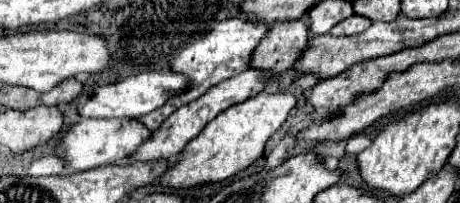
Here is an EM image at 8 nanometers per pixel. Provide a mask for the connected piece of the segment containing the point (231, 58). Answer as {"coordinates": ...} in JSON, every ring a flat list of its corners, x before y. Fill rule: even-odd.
{"coordinates":[[242,19,220,21,208,35,198,39,196,43,192,43,190,47,186,47,184,51,180,51,172,59,170,71,182,73,182,75,186,75,190,79,190,83,184,87,184,93,180,93,176,97,170,97,170,101,166,101,160,109,140,117,140,121,150,131,156,131,162,125,162,121,170,113,174,113,180,105,190,103,196,97,200,97,202,93,206,93,206,89,210,89,210,85,218,85,220,81,238,75,242,69,248,69,248,57,252,55,252,49,256,49,256,45,264,39,266,33,268,33,268,25,264,25,264,23,248,23,248,21,242,21]]}

